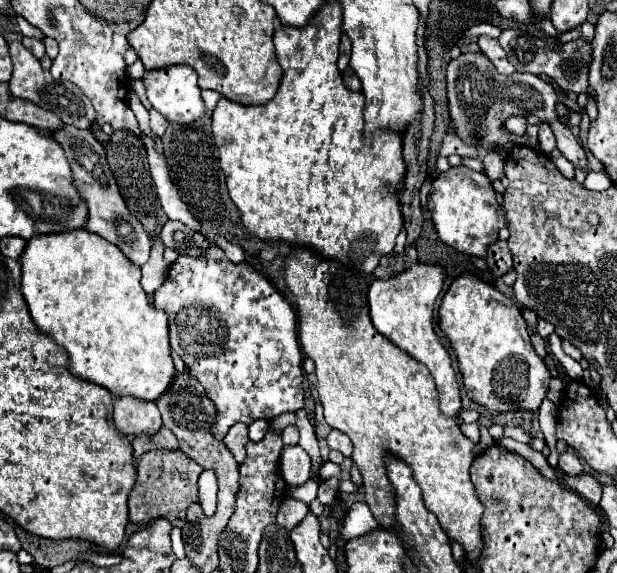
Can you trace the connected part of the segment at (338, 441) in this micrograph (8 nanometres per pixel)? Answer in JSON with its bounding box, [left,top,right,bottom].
[326,430,352,456]

